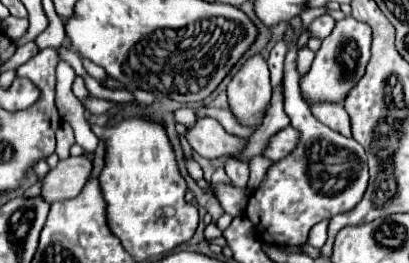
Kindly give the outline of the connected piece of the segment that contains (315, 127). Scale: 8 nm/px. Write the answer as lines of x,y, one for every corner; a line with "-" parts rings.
287,28
283,40
289,44
285,56
285,112
291,118
291,126
301,132
299,144
285,160
275,162
259,190
249,198
247,218
255,226
255,234
273,246
303,246
307,242
309,230
335,214
349,212
361,202
367,190
367,154
361,144
353,138
345,138
325,124
321,124
309,110
307,102
299,92
299,72
297,72
297,34

